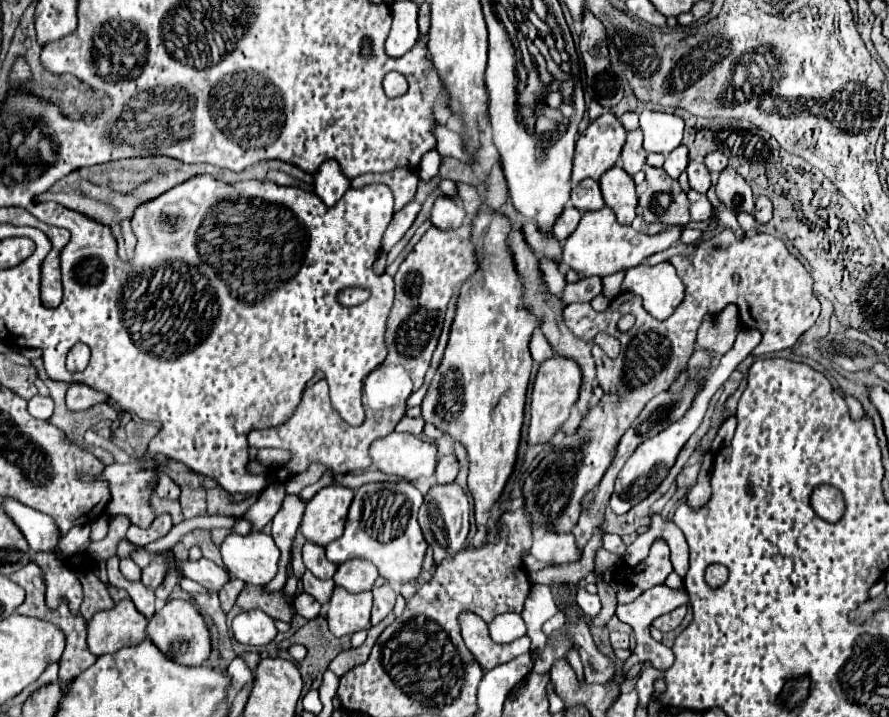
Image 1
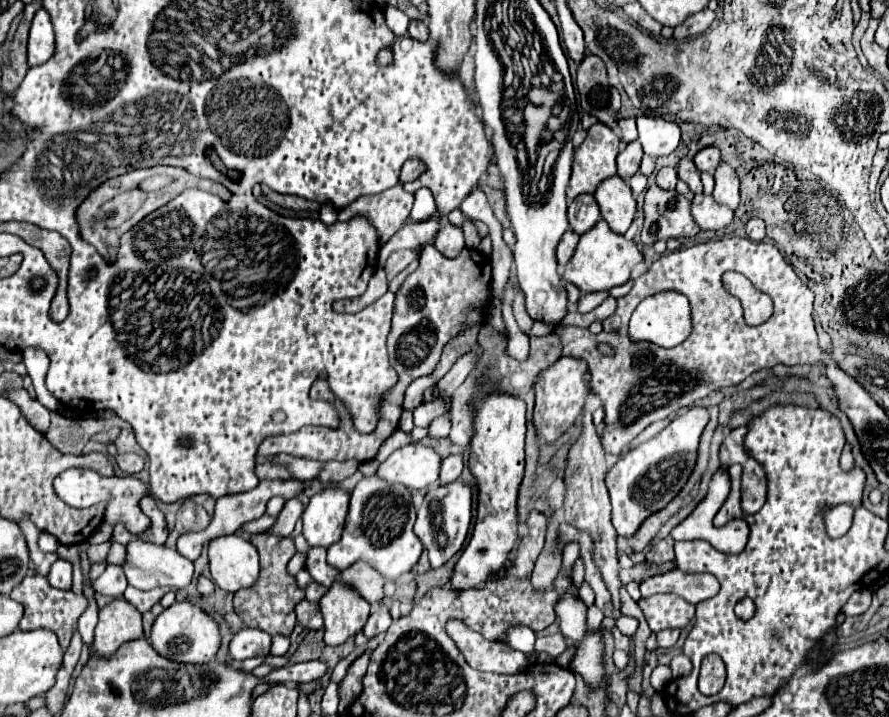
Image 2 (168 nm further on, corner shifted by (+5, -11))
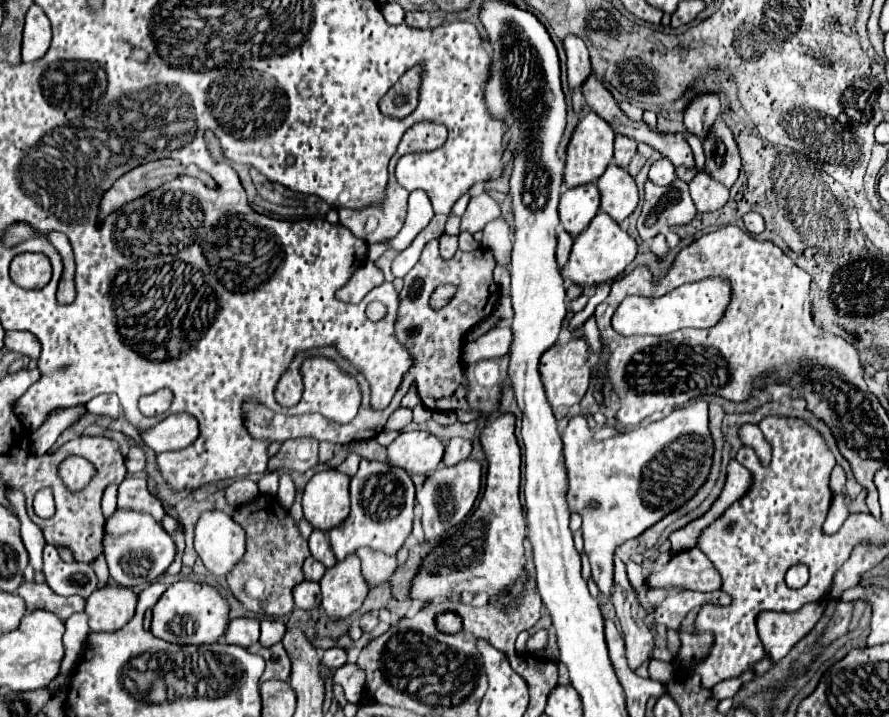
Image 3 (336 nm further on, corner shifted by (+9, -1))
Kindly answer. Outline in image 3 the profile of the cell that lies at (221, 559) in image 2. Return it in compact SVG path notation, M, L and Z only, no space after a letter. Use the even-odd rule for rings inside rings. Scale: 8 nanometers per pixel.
M205 512L195 528L195 550L213 576L225 578L245 554L245 532L225 512Z

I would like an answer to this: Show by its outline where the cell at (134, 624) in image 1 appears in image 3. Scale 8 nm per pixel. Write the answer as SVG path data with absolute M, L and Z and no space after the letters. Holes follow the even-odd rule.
M123 586L97 588L87 598L87 616L93 632L115 632L123 628L135 614L137 594Z

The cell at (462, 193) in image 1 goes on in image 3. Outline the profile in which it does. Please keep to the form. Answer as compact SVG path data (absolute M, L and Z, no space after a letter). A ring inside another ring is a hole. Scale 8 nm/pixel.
M503 218L489 222L483 228L483 242L485 248L491 248L499 266L509 266L511 260L511 228Z

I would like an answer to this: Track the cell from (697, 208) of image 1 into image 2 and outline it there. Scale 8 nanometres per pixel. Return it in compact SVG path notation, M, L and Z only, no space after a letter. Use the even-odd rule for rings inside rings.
M695 194L691 212L701 230L719 230L733 220L733 210L725 204L717 204L713 196L707 194Z

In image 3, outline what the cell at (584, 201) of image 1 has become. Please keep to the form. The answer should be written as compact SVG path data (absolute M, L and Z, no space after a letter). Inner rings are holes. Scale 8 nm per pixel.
M593 182L585 186L569 188L561 194L559 200L561 224L573 238L589 226L597 210L599 210L599 190Z

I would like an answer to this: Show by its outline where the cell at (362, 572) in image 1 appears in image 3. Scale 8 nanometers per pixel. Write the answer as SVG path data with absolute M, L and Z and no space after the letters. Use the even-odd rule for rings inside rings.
M359 548L355 554L361 558L363 578L367 580L369 588L375 588L375 586L387 582L397 568L395 556L387 556L383 552L369 550L369 548Z

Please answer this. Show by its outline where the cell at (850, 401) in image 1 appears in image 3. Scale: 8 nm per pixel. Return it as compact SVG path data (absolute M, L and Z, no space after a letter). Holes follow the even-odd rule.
M836 464L830 476L830 486L833 496L844 490L846 479L847 477L845 471L840 465Z

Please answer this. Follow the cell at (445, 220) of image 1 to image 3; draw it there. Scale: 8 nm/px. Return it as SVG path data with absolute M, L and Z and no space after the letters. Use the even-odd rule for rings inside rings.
M443 234L439 238L439 248L441 248L441 256L443 258L453 258L453 254L457 252L457 236Z

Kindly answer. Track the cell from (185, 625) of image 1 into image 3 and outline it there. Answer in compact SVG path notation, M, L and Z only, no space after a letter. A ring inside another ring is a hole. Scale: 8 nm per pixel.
M179 580L171 584L159 602L153 606L153 636L173 642L173 644L213 644L223 636L227 628L229 604L225 598L207 584L197 584L193 580Z

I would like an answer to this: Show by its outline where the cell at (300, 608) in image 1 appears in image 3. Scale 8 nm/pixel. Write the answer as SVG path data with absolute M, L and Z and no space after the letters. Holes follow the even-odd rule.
M303 580L301 584L295 586L295 590L293 590L293 598L295 598L295 608L303 608L303 610L319 608L319 602L321 602L319 584L317 584L317 582Z

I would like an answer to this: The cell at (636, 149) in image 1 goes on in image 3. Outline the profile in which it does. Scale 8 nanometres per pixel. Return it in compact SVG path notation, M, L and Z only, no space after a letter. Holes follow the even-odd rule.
M615 136L615 164L627 168L631 158L637 154L637 142L627 136Z

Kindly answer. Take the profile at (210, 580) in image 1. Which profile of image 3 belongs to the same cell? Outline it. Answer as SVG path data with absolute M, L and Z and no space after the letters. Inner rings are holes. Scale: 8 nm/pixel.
M115 510L115 514L105 522L103 554L107 558L111 578L125 588L135 588L155 582L155 578L173 564L177 556L177 546L173 538L161 528L161 524L155 522L149 514Z

